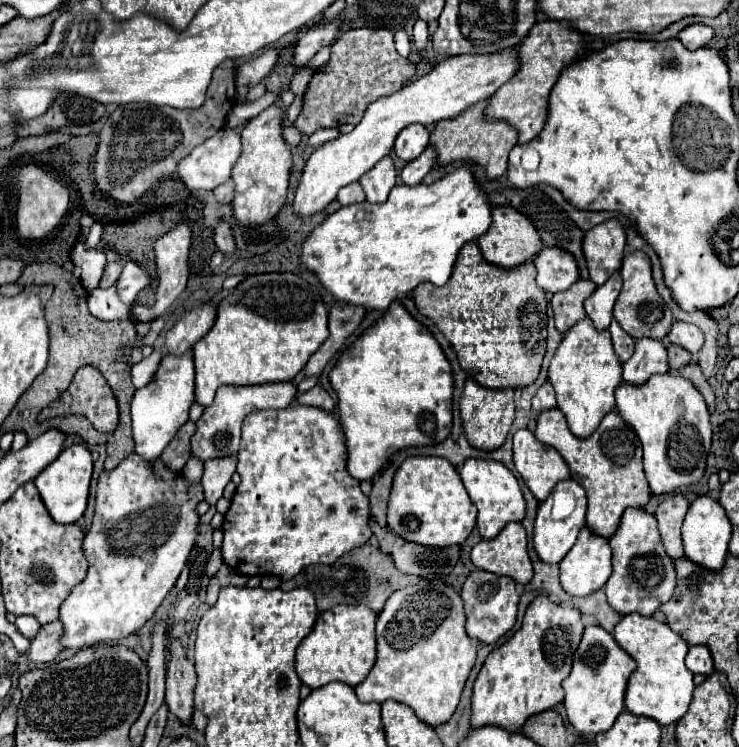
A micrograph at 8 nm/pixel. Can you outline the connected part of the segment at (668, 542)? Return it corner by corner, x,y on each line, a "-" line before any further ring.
672,493
658,505
656,515
654,515
658,521
664,549
668,553
668,557
672,557
672,559
678,559
684,555
680,527
682,527
686,511
688,511
688,501
680,493

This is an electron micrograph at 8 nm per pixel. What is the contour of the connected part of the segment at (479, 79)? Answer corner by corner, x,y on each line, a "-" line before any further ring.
506,49
502,53
492,53
492,55
448,57
446,61
436,65
428,75
402,87
394,95
374,101
366,109
362,121
350,133
324,143
308,157
300,183
296,187
294,203
292,203
294,215
304,219
304,217
312,217
314,213
320,213
330,201
336,199
336,193
340,187
358,181
384,155
392,151
394,139
404,127
412,123
428,125
428,123
438,123
442,119
452,119
460,115
466,107
488,99
500,85
504,85
514,75
516,63
518,63
516,59
518,55
512,49

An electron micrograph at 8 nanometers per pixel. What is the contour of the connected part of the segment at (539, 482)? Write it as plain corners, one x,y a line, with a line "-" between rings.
528,429
514,433
514,467
538,501
544,501
558,481
570,477
562,455
540,443

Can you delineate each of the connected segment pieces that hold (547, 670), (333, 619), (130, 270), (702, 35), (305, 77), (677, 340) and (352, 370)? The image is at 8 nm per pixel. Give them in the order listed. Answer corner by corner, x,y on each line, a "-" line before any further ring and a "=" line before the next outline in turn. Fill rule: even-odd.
538,595
526,609
522,627
498,649
494,649
476,681
474,681
474,693
472,693
472,727
482,727
482,725
498,725
506,731
518,731
520,725
542,711
554,709
558,703
564,699
562,691
562,681
570,675
572,659
574,659
574,649
578,649
578,643
582,641
582,613
574,607
564,607
558,603
552,603
546,595
=
338,605
320,613
314,629
296,649
296,673
304,685
318,689
330,681
342,681
356,687
376,663
374,639
376,613
366,605
=
128,261
124,265
118,281
114,283
114,287
116,287
116,293
118,293
120,301
124,305
132,305
138,291
144,289
148,283
150,283
150,275
140,265
136,265
134,261
=
688,25
678,33
678,39
686,49
700,49
706,47
706,43
712,39
714,29
706,25
=
306,65
306,67
300,67
300,69
294,73
294,77
292,77
292,81
290,81
290,89
292,89
294,95
304,95
304,91
306,91
306,87
308,87
314,71
316,71
314,67
308,67
308,65
=
674,321
672,323
672,329
668,333
668,341
672,345
678,345
678,347
684,347
686,351
690,353
696,353
702,343
704,343
704,335
698,327
694,327
692,323
682,323
682,321
=
392,303
388,311
366,329
336,361
330,371
330,385
338,397
340,425
346,437
346,469
358,481
370,481
383,470
393,451
404,447
426,447
442,443
452,429
452,369
434,335
418,323
402,303

